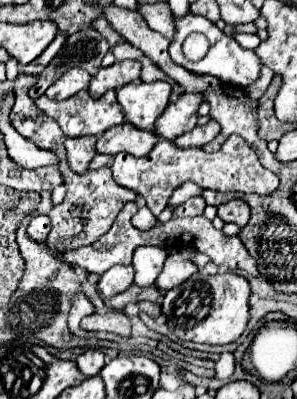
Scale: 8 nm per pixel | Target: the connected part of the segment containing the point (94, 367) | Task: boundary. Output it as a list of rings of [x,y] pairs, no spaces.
[[[86,350],[84,354],[80,354],[76,358],[76,364],[78,364],[78,370],[90,378],[90,376],[98,376],[100,370],[104,368],[106,360],[104,360],[104,354],[100,350]]]

